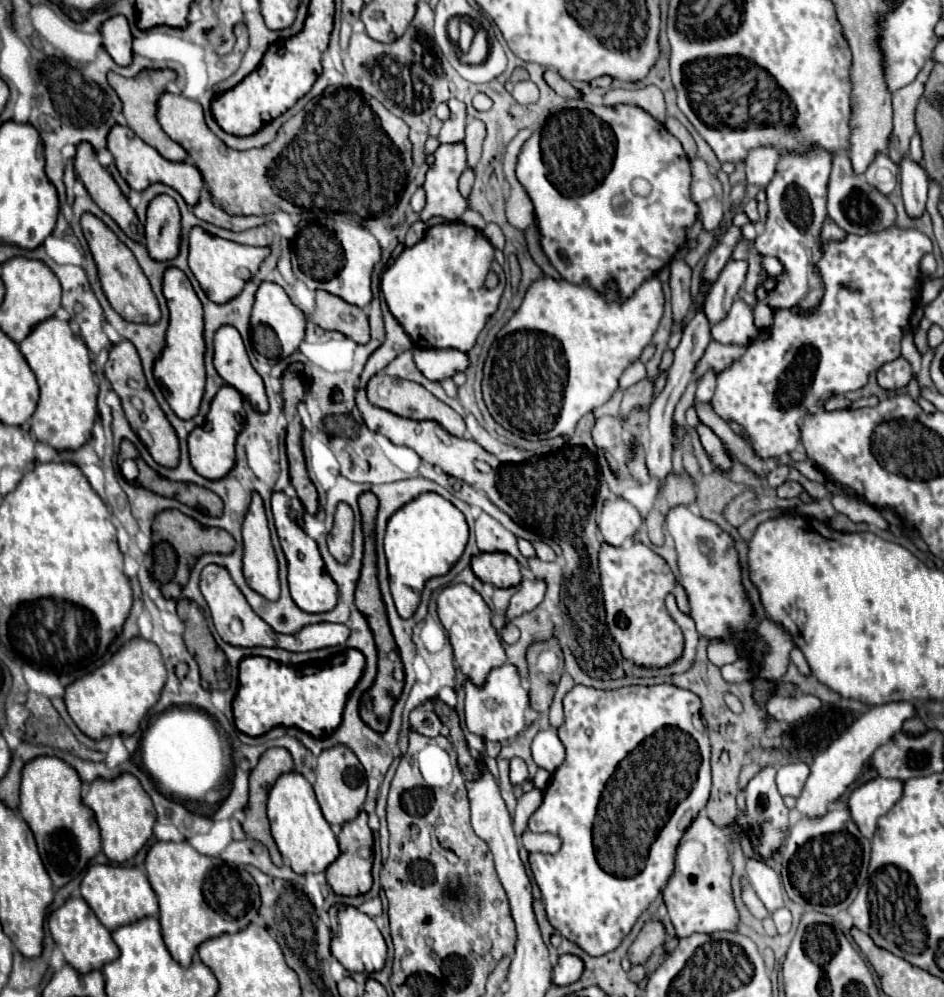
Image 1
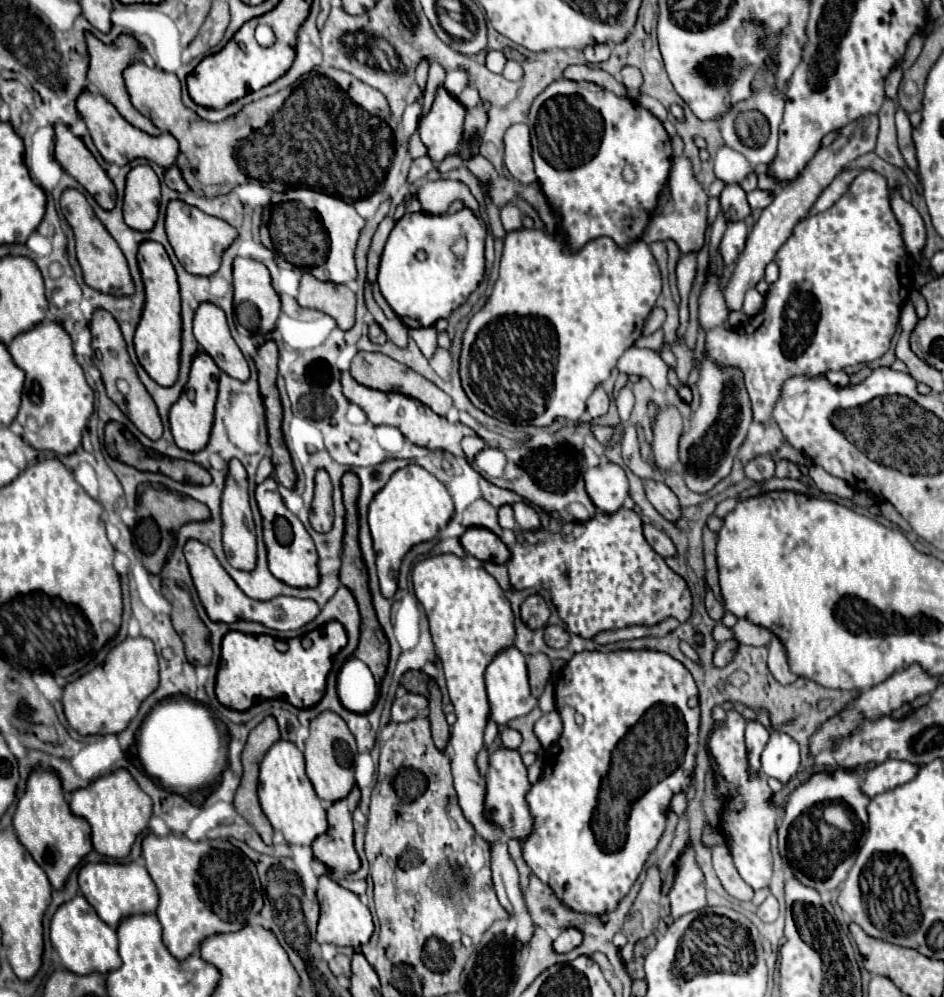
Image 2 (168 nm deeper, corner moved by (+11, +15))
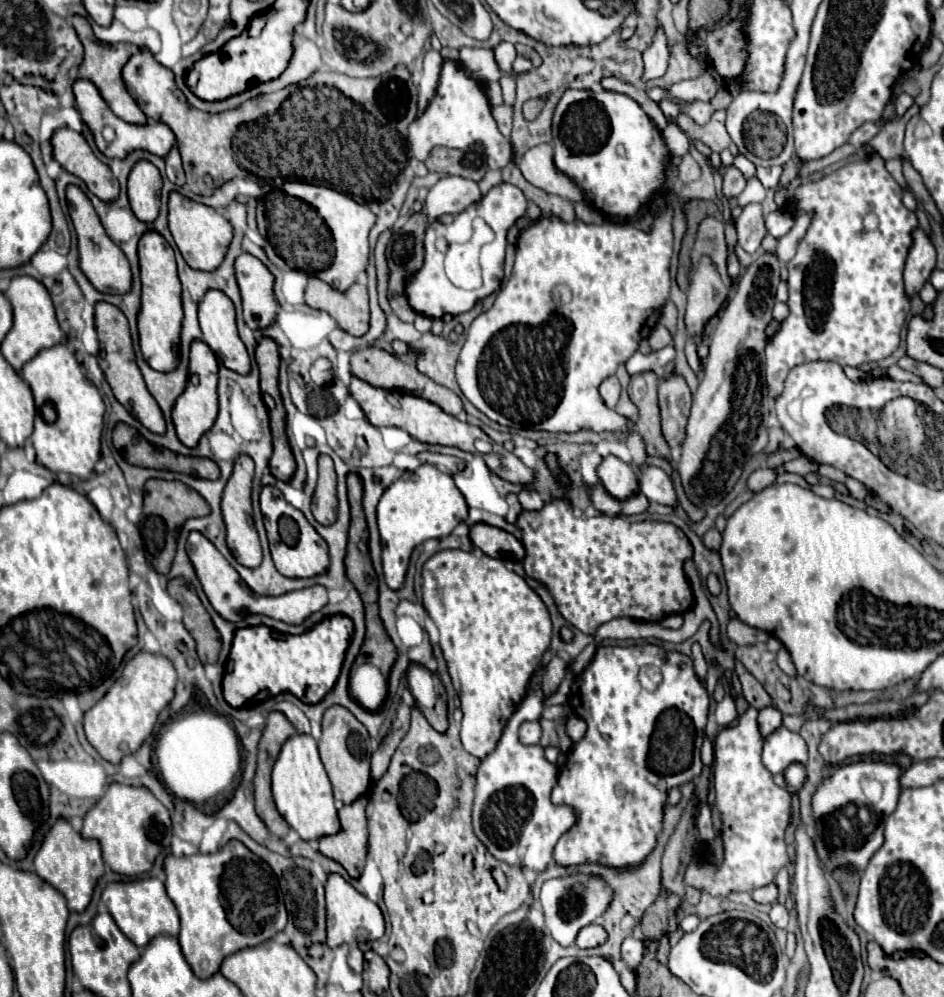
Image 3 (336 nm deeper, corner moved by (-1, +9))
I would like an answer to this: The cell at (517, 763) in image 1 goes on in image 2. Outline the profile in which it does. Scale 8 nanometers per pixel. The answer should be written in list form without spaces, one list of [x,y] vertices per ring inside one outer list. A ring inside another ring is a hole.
[[[504,726],[502,732],[500,732],[500,740],[502,740],[502,744],[504,744],[506,748],[518,748],[520,742],[522,742],[522,736],[520,736],[520,732],[516,732],[514,728]]]

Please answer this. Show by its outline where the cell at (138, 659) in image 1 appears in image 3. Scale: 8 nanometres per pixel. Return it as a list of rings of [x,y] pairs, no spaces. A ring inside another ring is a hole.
[[[138,652],[124,668],[122,676],[110,686],[110,690],[84,714],[84,730],[88,742],[100,752],[100,756],[112,764],[118,764],[126,754],[132,754],[150,736],[156,718],[162,708],[174,698],[176,670],[174,664],[162,654]]]

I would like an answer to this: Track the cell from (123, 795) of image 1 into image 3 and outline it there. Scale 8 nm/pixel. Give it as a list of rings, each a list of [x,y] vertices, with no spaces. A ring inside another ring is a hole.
[[[110,784],[106,794],[84,816],[84,838],[96,838],[102,846],[102,856],[108,866],[124,876],[136,876],[148,872],[154,858],[170,848],[170,816],[164,804],[144,786]]]

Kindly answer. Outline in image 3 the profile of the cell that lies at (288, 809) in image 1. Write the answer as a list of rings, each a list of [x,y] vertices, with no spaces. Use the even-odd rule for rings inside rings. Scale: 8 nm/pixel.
[[[294,734],[292,738],[288,738],[288,742],[284,742],[272,770],[271,792],[278,812],[288,822],[288,826],[300,834],[302,840],[320,840],[322,836],[332,836],[340,830],[332,786],[328,782],[328,776],[318,756],[316,740],[312,736]]]

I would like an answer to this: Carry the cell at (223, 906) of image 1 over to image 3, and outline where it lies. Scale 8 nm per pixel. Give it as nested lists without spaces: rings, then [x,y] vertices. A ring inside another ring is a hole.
[[[230,840],[214,854],[164,858],[166,890],[180,916],[180,948],[198,978],[218,972],[220,962],[248,946],[256,946],[284,930],[288,914],[278,900],[278,882],[272,868],[242,842]]]

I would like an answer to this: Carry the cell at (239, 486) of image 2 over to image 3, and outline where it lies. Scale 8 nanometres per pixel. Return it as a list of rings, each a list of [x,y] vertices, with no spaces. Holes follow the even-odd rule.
[[[240,456],[234,462],[234,472],[226,484],[224,496],[222,496],[222,514],[224,514],[224,522],[226,522],[226,542],[228,548],[232,550],[234,558],[246,566],[246,568],[258,568],[262,562],[262,550],[260,550],[260,538],[258,532],[254,528],[254,520],[252,520],[252,478],[254,478],[254,462],[250,456]]]

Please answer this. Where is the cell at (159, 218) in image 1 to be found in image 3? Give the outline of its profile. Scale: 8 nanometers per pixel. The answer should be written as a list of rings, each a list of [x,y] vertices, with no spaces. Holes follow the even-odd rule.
[[[140,160],[128,176],[130,206],[140,222],[152,224],[158,218],[160,190],[162,190],[162,176],[158,168],[146,160]]]

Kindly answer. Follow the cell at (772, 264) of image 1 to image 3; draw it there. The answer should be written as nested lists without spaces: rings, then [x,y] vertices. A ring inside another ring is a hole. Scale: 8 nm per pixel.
[[[872,154],[868,160],[864,162],[852,162],[852,164],[846,164],[842,166],[840,170],[836,172],[830,172],[818,180],[806,180],[802,182],[796,192],[794,192],[794,198],[790,200],[792,202],[792,208],[796,210],[802,210],[802,212],[812,212],[814,214],[814,220],[806,232],[806,236],[800,240],[798,244],[798,252],[796,256],[786,264],[788,268],[788,308],[790,308],[790,314],[788,318],[780,324],[778,332],[768,340],[766,344],[766,384],[768,384],[768,394],[770,396],[780,396],[782,390],[784,390],[784,380],[788,376],[788,372],[800,364],[806,364],[806,362],[816,362],[816,360],[824,360],[824,362],[838,362],[840,366],[860,366],[864,362],[878,362],[878,360],[884,360],[888,358],[900,344],[900,330],[902,330],[902,324],[906,322],[906,316],[910,312],[910,296],[906,294],[904,290],[904,282],[902,282],[902,270],[904,270],[904,262],[906,262],[906,256],[908,256],[908,248],[912,244],[912,230],[918,226],[918,220],[916,220],[916,214],[912,210],[908,210],[904,204],[902,204],[902,188],[900,184],[892,178],[892,174],[884,168],[884,160],[878,156],[878,154]],[[866,214],[876,214],[878,216],[878,228],[876,230],[864,230],[862,226],[862,220]]]

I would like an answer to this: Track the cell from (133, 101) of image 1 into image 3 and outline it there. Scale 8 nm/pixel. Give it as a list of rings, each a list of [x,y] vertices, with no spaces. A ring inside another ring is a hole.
[[[74,16],[72,26],[74,26],[78,38],[80,38],[82,44],[84,44],[84,62],[80,64],[78,76],[80,76],[80,78],[88,78],[92,84],[96,84],[96,88],[98,88],[100,94],[102,94],[102,98],[108,102],[108,106],[112,108],[112,112],[114,112],[118,118],[122,118],[124,122],[130,122],[130,124],[138,124],[138,126],[148,124],[148,118],[146,118],[144,112],[136,106],[134,98],[130,96],[130,92],[126,90],[126,84],[124,84],[124,80],[122,80],[122,68],[126,66],[126,62],[128,62],[130,56],[132,56],[130,44],[118,42],[116,46],[108,46],[106,42],[100,42],[100,40],[94,36],[92,26],[88,24],[88,20],[82,18],[82,16]]]

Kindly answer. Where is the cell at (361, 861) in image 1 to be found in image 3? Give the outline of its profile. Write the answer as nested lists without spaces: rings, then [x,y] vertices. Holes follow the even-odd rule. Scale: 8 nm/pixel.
[[[360,796],[356,802],[352,804],[344,804],[340,810],[338,810],[338,816],[340,816],[340,832],[334,834],[334,836],[324,836],[320,838],[320,852],[326,856],[326,858],[332,858],[336,860],[338,864],[342,864],[346,868],[346,872],[352,876],[352,878],[358,878],[364,870],[364,864],[366,864],[366,848],[368,848],[368,828],[366,828],[366,804],[368,804],[368,798],[366,796]]]

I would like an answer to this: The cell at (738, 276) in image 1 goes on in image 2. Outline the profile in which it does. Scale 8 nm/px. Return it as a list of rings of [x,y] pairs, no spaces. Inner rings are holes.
[[[730,220],[728,222],[728,228],[726,228],[724,238],[720,242],[720,252],[722,252],[724,264],[734,262],[740,256],[740,252],[744,250],[746,230],[748,230],[748,226],[744,220]]]

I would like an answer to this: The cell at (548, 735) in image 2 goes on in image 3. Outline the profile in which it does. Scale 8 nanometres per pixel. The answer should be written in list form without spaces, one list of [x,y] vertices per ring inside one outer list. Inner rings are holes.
[[[570,716],[570,718],[566,720],[566,724],[564,724],[564,730],[566,730],[566,734],[570,736],[572,742],[578,742],[578,740],[586,734],[586,724],[584,724],[584,720],[578,718],[578,716]]]

